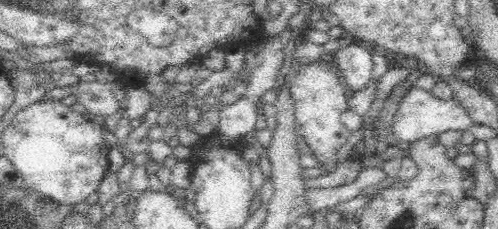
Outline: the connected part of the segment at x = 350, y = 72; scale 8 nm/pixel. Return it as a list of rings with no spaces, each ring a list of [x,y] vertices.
[[[344,39],[344,47],[336,53],[336,67],[348,93],[364,87],[372,77],[372,51],[366,45],[352,45]]]

